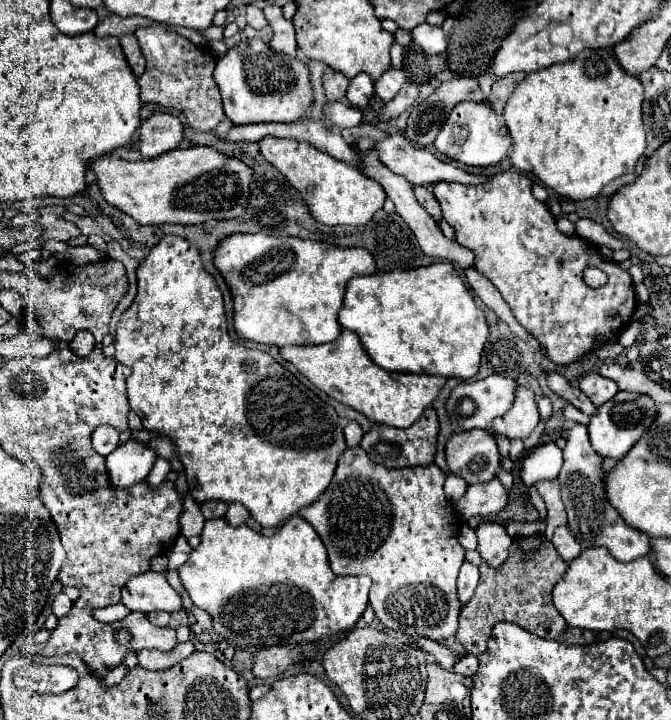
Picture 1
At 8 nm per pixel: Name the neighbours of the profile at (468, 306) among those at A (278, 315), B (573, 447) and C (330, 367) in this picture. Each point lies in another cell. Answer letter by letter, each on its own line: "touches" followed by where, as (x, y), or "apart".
A: touches (344, 295)
B: apart
C: touches (385, 368)

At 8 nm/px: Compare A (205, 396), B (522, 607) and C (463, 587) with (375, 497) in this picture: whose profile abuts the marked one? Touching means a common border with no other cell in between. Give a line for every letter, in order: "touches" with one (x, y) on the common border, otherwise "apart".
A: touches (328, 483)
B: touches (457, 622)
C: touches (456, 583)

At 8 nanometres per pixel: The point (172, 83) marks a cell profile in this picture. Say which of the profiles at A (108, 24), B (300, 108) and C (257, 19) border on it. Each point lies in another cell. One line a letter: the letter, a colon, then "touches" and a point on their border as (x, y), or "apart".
A: touches (140, 26)
B: touches (218, 88)
C: apart

